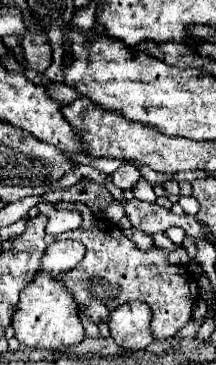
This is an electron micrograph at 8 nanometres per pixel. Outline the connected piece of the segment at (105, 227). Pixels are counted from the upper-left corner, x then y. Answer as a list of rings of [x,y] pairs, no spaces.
[[[88,206],[78,208],[78,212],[82,214],[82,226],[74,230],[72,238],[86,246],[86,256],[76,268],[62,274],[78,310],[98,324],[100,320],[106,322],[116,306],[140,300],[150,304],[154,312],[152,332],[156,340],[170,338],[186,326],[198,298],[198,280],[186,268],[169,264],[168,250],[153,247],[148,252],[142,252],[116,224],[96,218]]]

